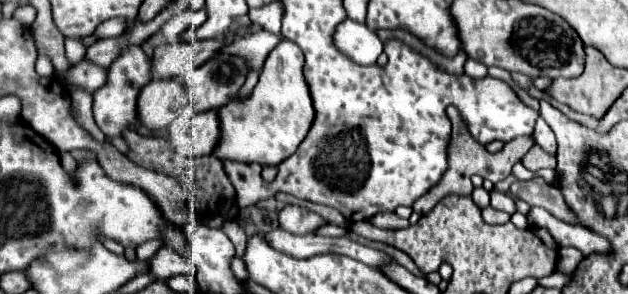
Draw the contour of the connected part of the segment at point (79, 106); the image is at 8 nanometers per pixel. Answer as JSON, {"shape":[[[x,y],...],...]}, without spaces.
{"shape":[[[74,90],[70,94],[72,98],[72,114],[76,118],[76,122],[98,142],[104,142],[106,136],[102,134],[102,130],[98,130],[94,116],[92,116],[92,94],[82,92],[82,90]]]}

